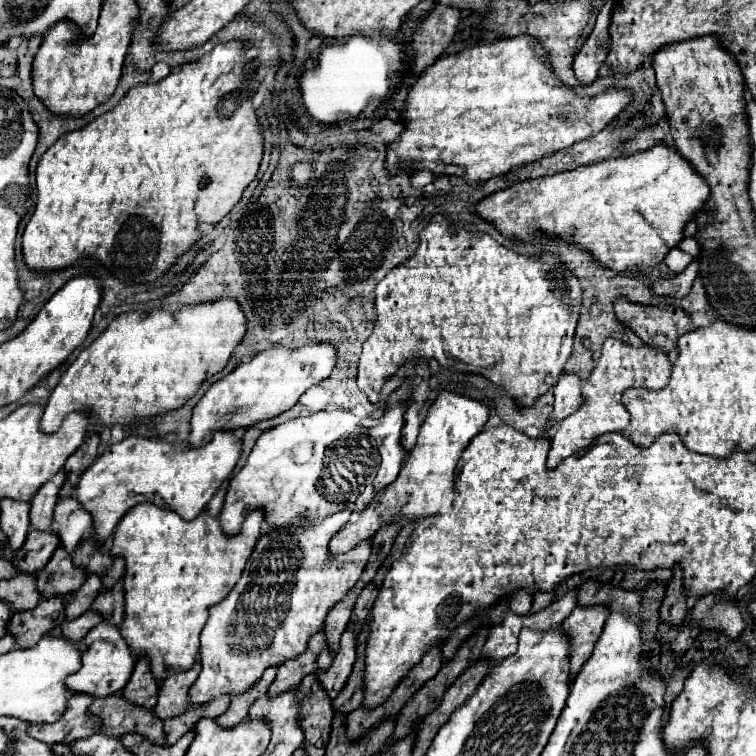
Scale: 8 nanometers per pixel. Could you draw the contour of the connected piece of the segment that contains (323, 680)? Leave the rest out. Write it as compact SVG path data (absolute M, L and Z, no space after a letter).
M348 625L348 629L342 635L340 641L340 651L334 655L334 661L330 665L328 671L320 671L322 675L318 677L320 685L324 687L324 691L328 693L330 699L336 699L338 693L342 691L350 671L352 671L352 663L354 663L354 645L356 645L356 635L352 633L352 625Z

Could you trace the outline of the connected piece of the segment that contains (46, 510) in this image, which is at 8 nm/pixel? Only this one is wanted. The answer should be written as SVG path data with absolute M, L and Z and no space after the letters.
M64 471L56 473L46 485L42 485L38 489L38 493L32 497L30 505L30 521L32 521L32 529L42 529L48 531L50 523L52 523L52 511L54 505L58 501L58 491L64 483Z

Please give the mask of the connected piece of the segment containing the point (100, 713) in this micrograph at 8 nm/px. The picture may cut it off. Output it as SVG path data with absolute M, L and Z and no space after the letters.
M120 693L104 699L94 699L88 707L88 713L100 719L100 729L106 735L122 737L126 733L138 733L142 737L148 737L150 743L166 743L162 721L154 715L154 711L128 703Z

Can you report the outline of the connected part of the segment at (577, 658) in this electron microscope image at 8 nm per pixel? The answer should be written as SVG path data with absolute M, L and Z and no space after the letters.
M576 607L562 623L566 637L570 637L570 677L576 677L592 655L608 613L604 607Z

